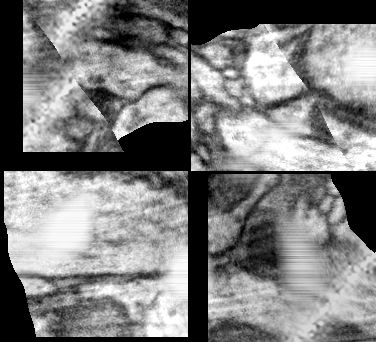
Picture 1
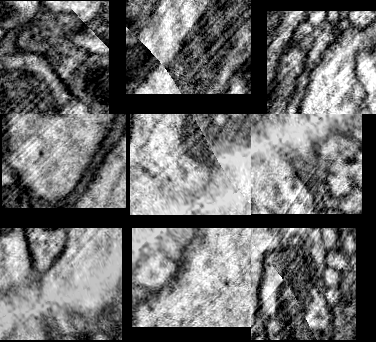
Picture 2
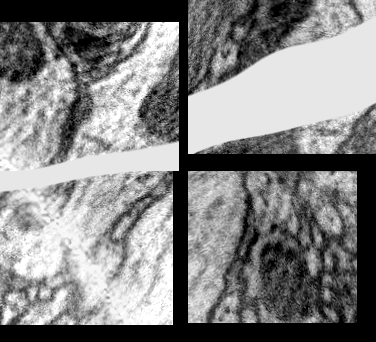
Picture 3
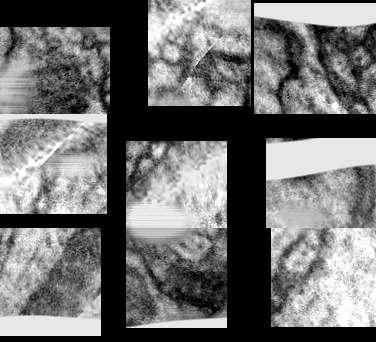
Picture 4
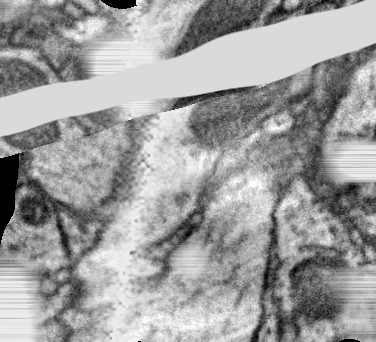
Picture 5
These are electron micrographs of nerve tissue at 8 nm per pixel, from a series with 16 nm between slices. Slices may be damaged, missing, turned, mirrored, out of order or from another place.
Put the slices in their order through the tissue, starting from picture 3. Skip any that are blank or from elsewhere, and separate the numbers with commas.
3, 5, 1, 2, 4

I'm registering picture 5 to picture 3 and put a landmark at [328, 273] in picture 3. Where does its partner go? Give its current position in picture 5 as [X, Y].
[367, 263]

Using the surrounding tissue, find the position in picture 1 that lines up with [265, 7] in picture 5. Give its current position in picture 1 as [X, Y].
[165, 13]

